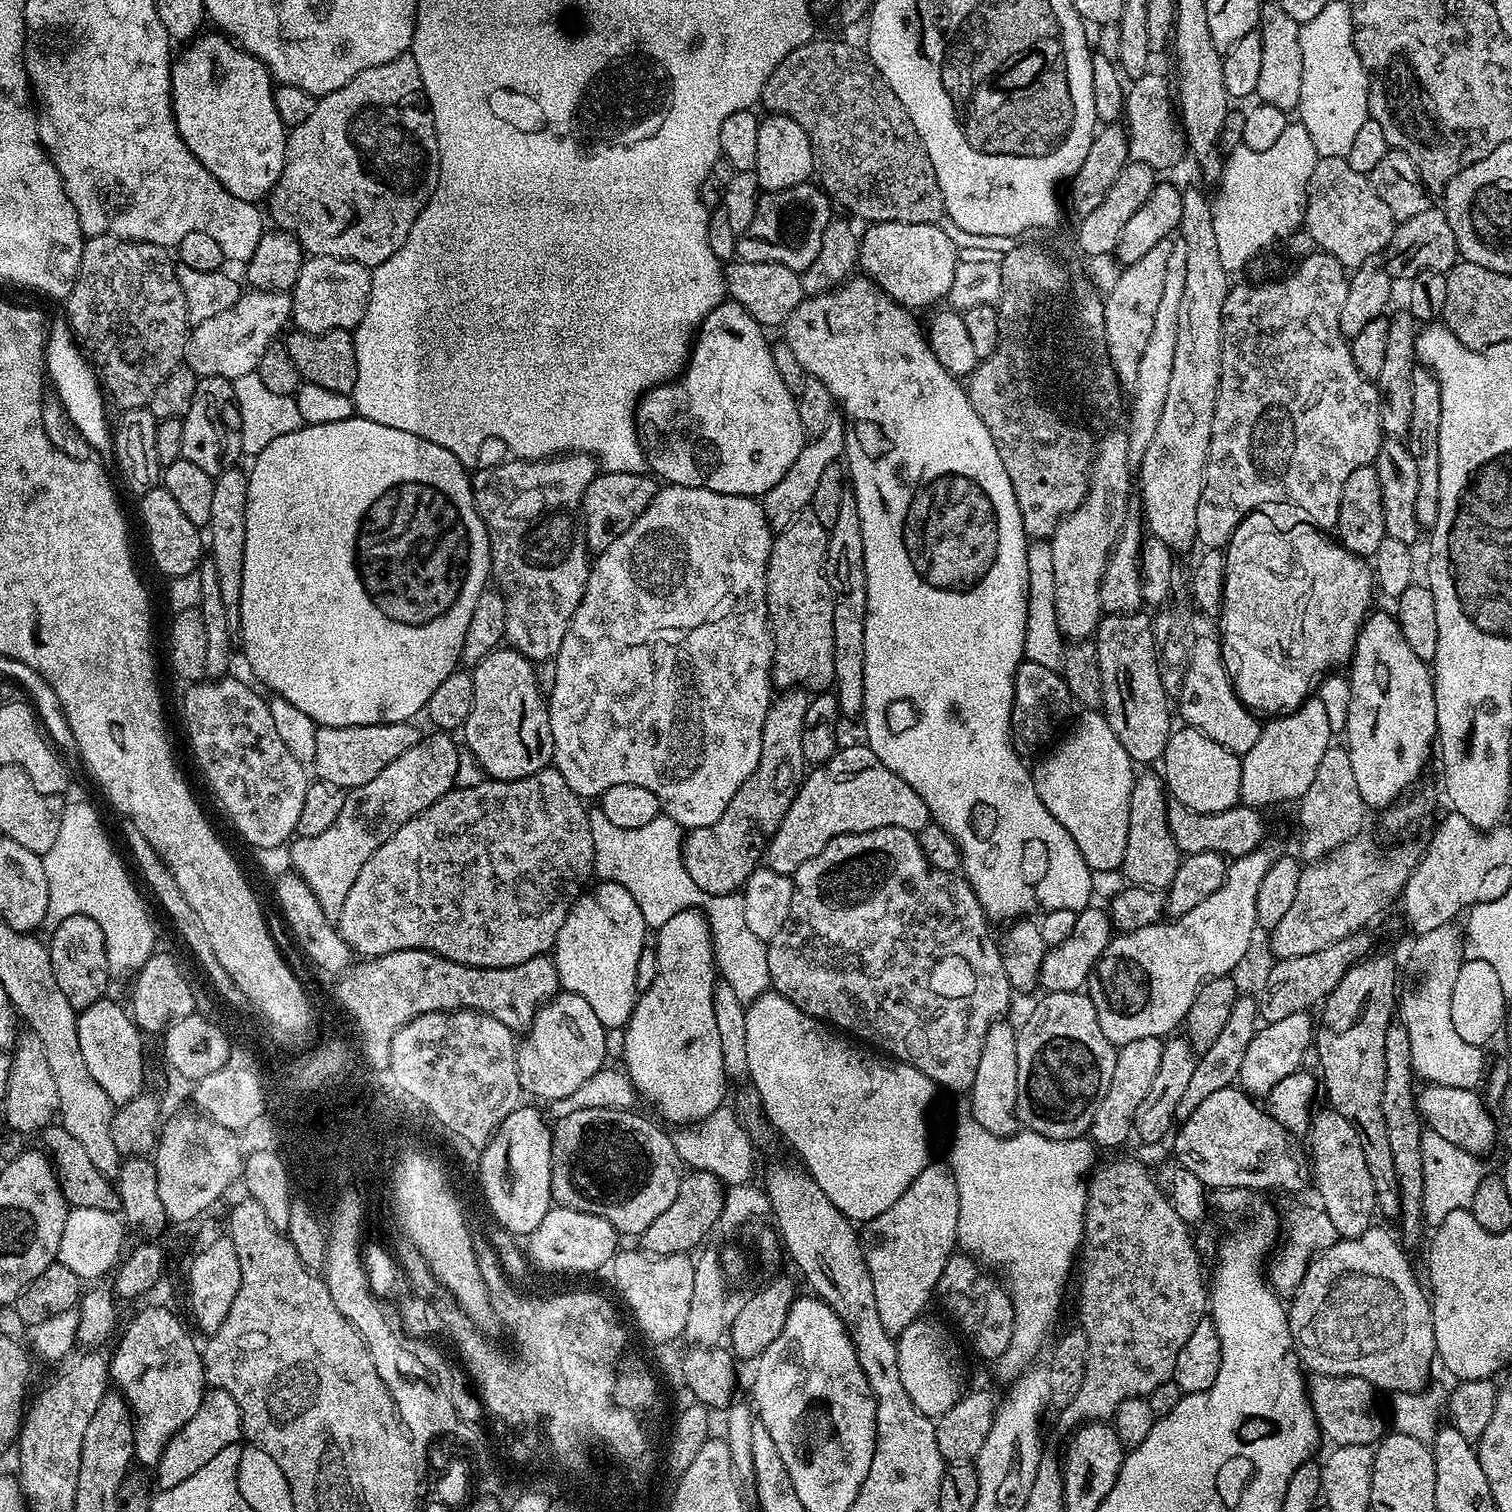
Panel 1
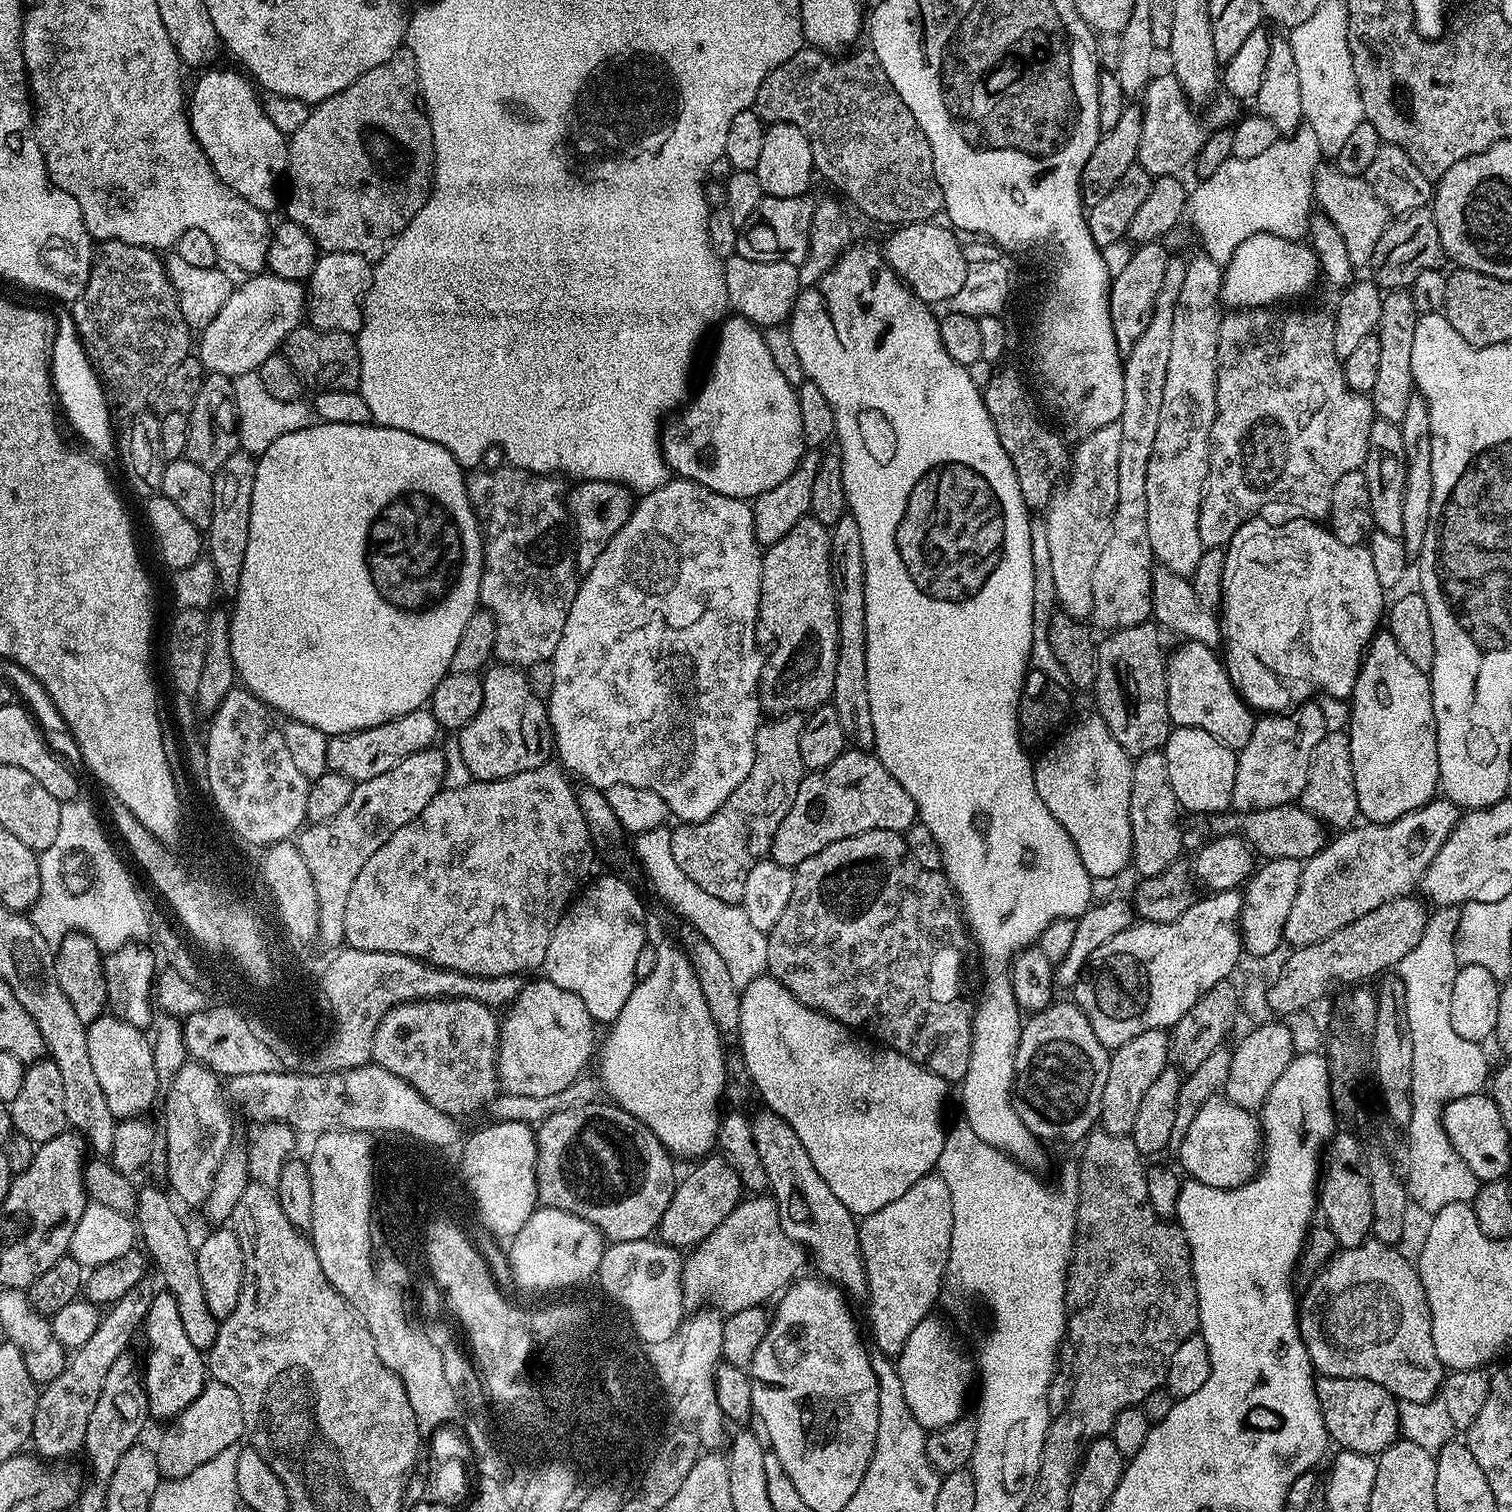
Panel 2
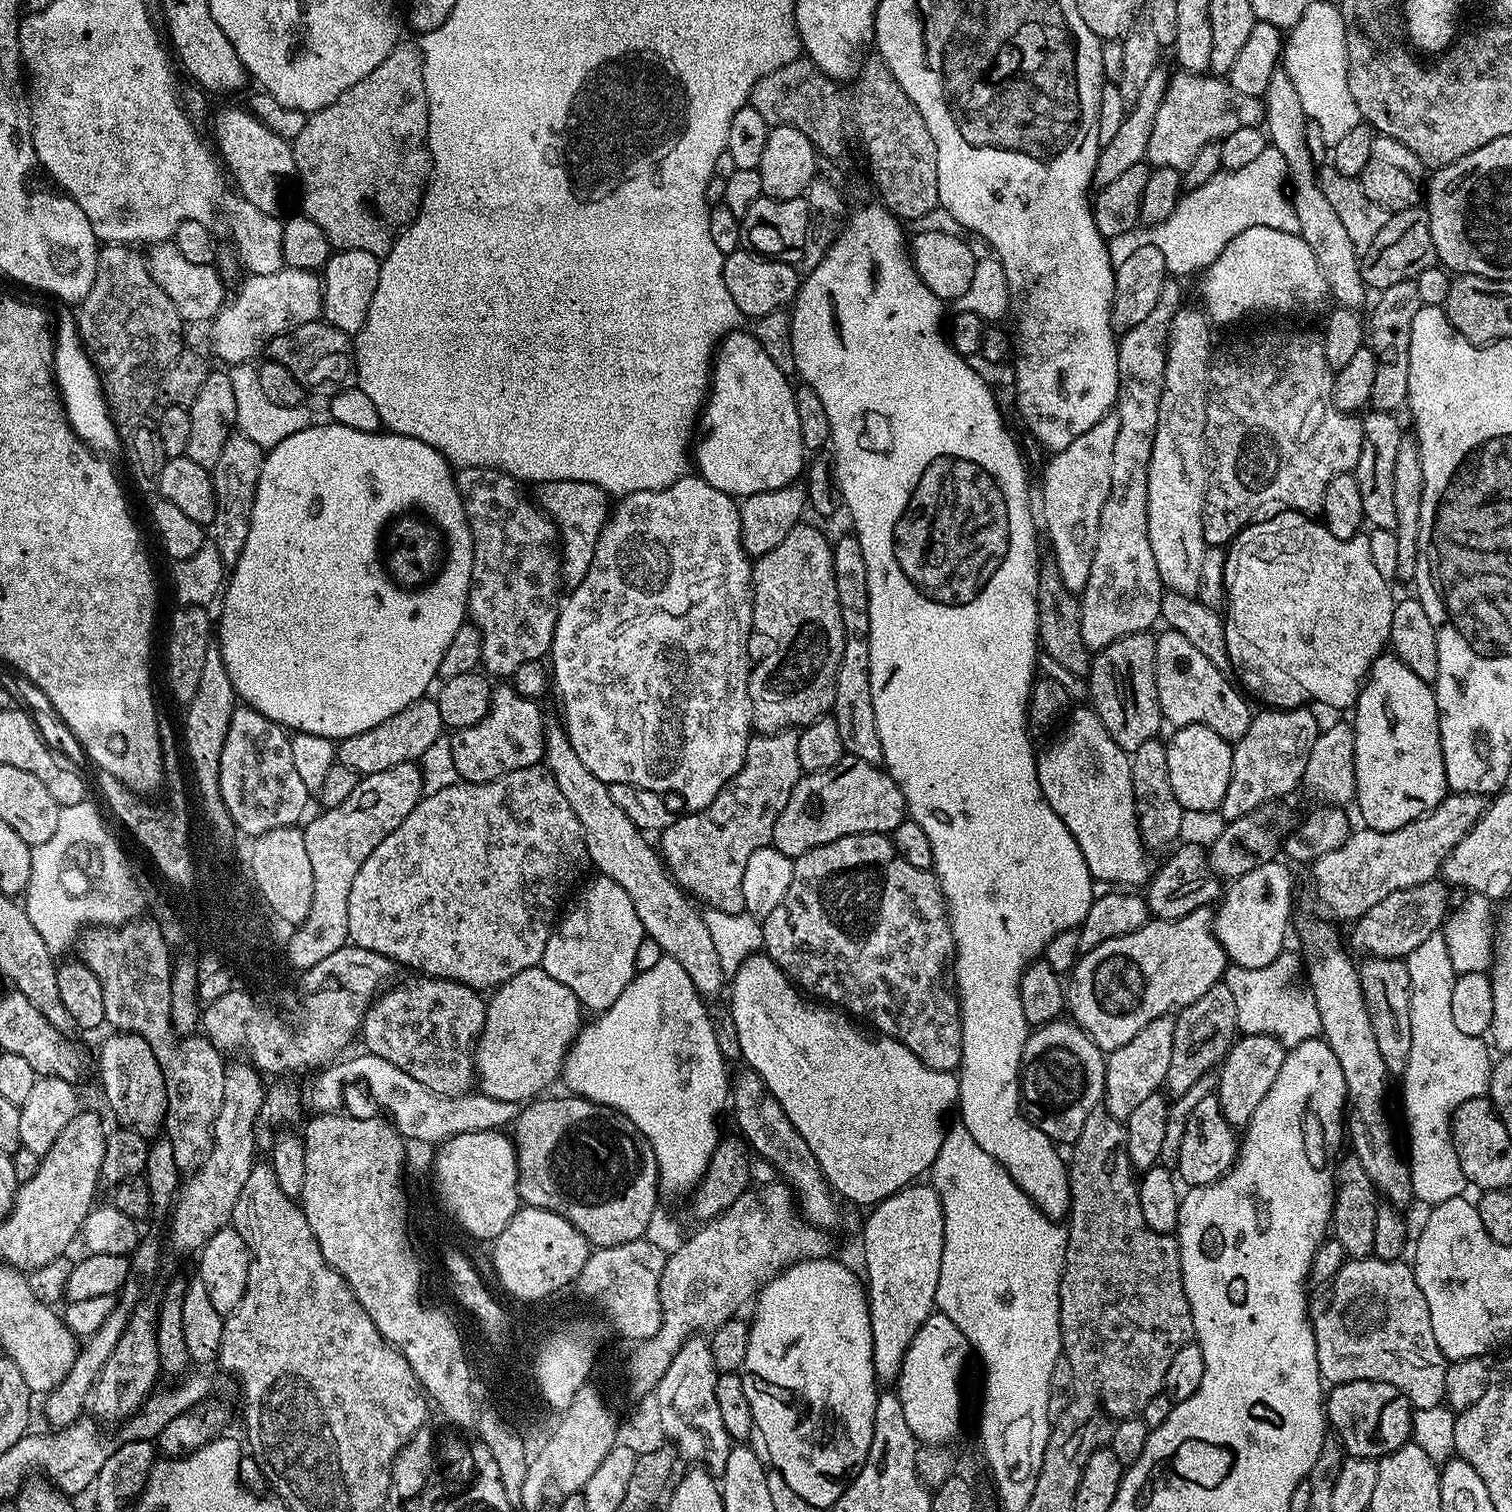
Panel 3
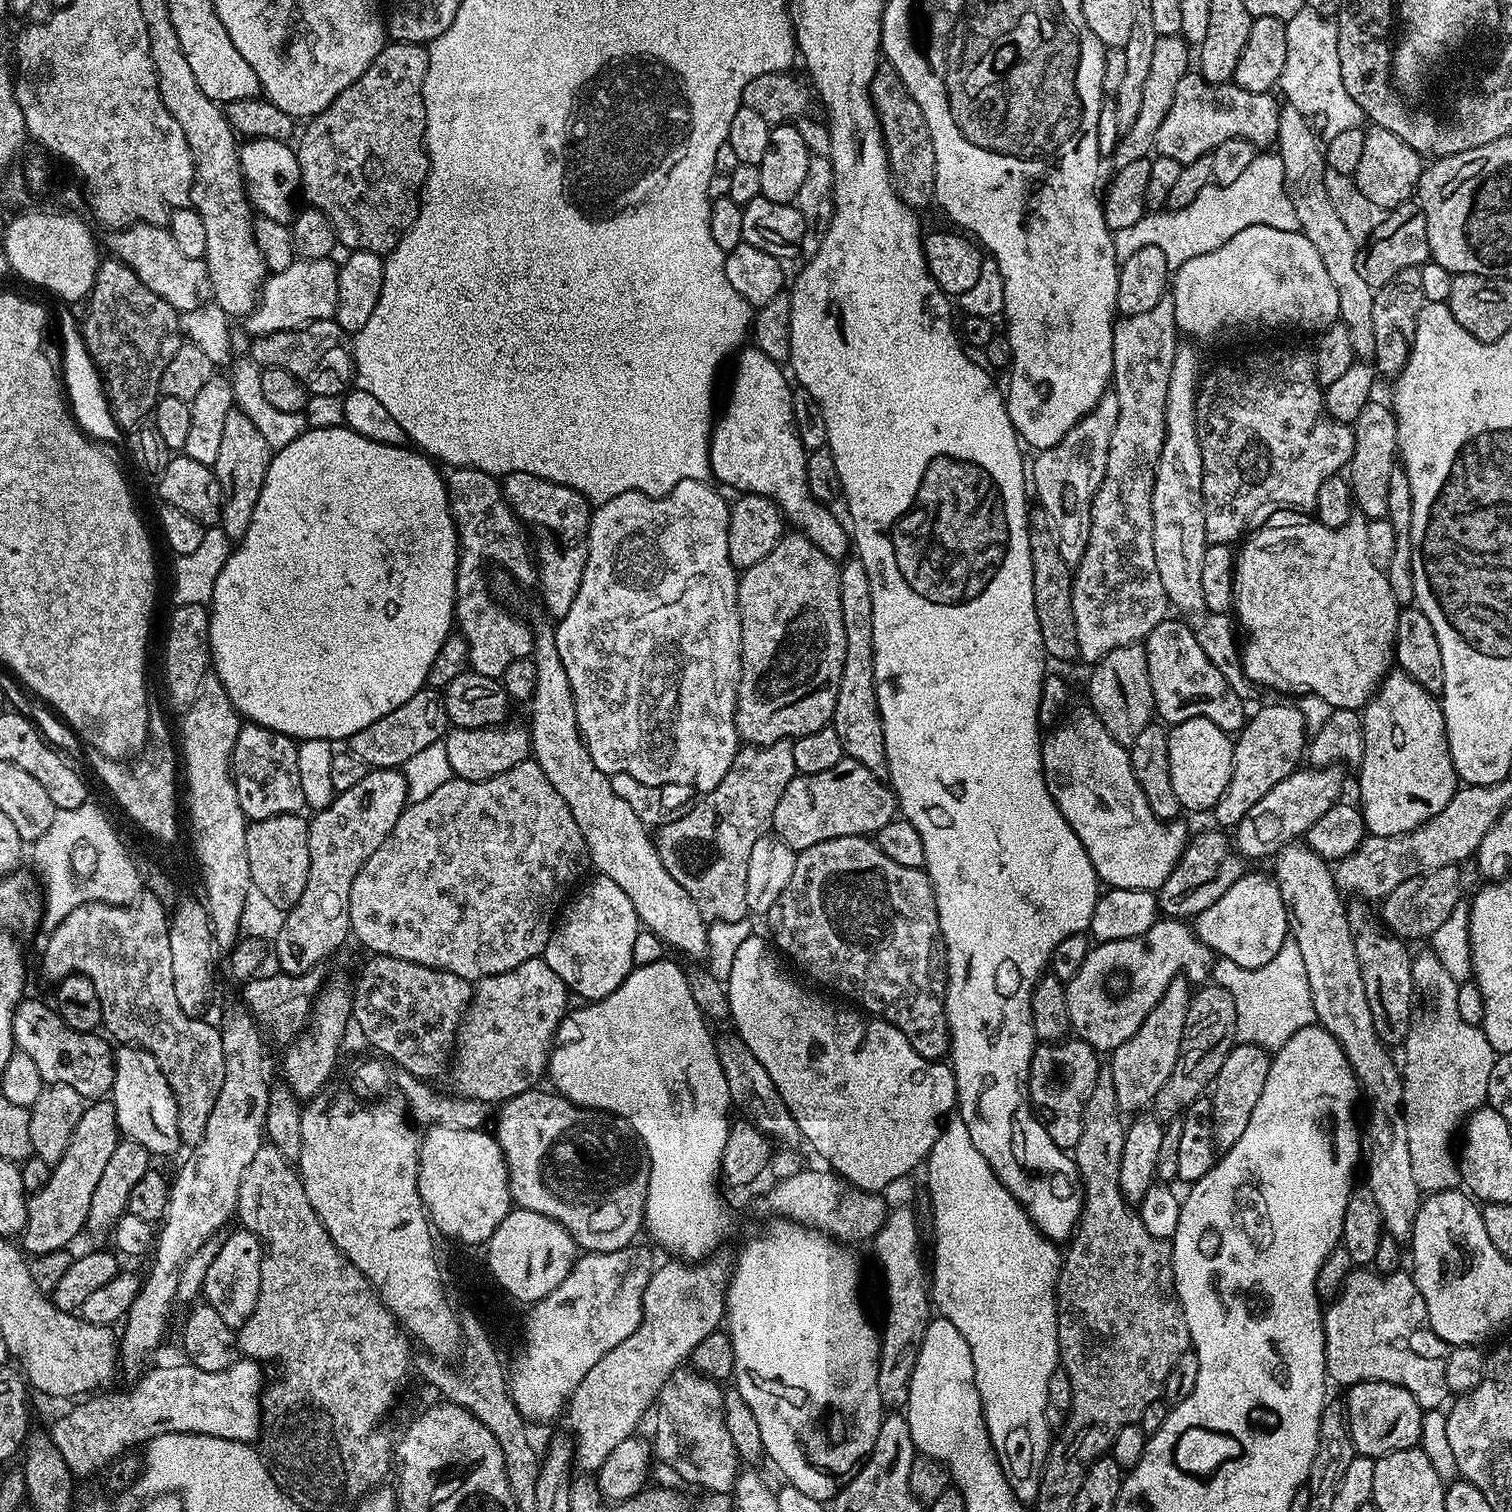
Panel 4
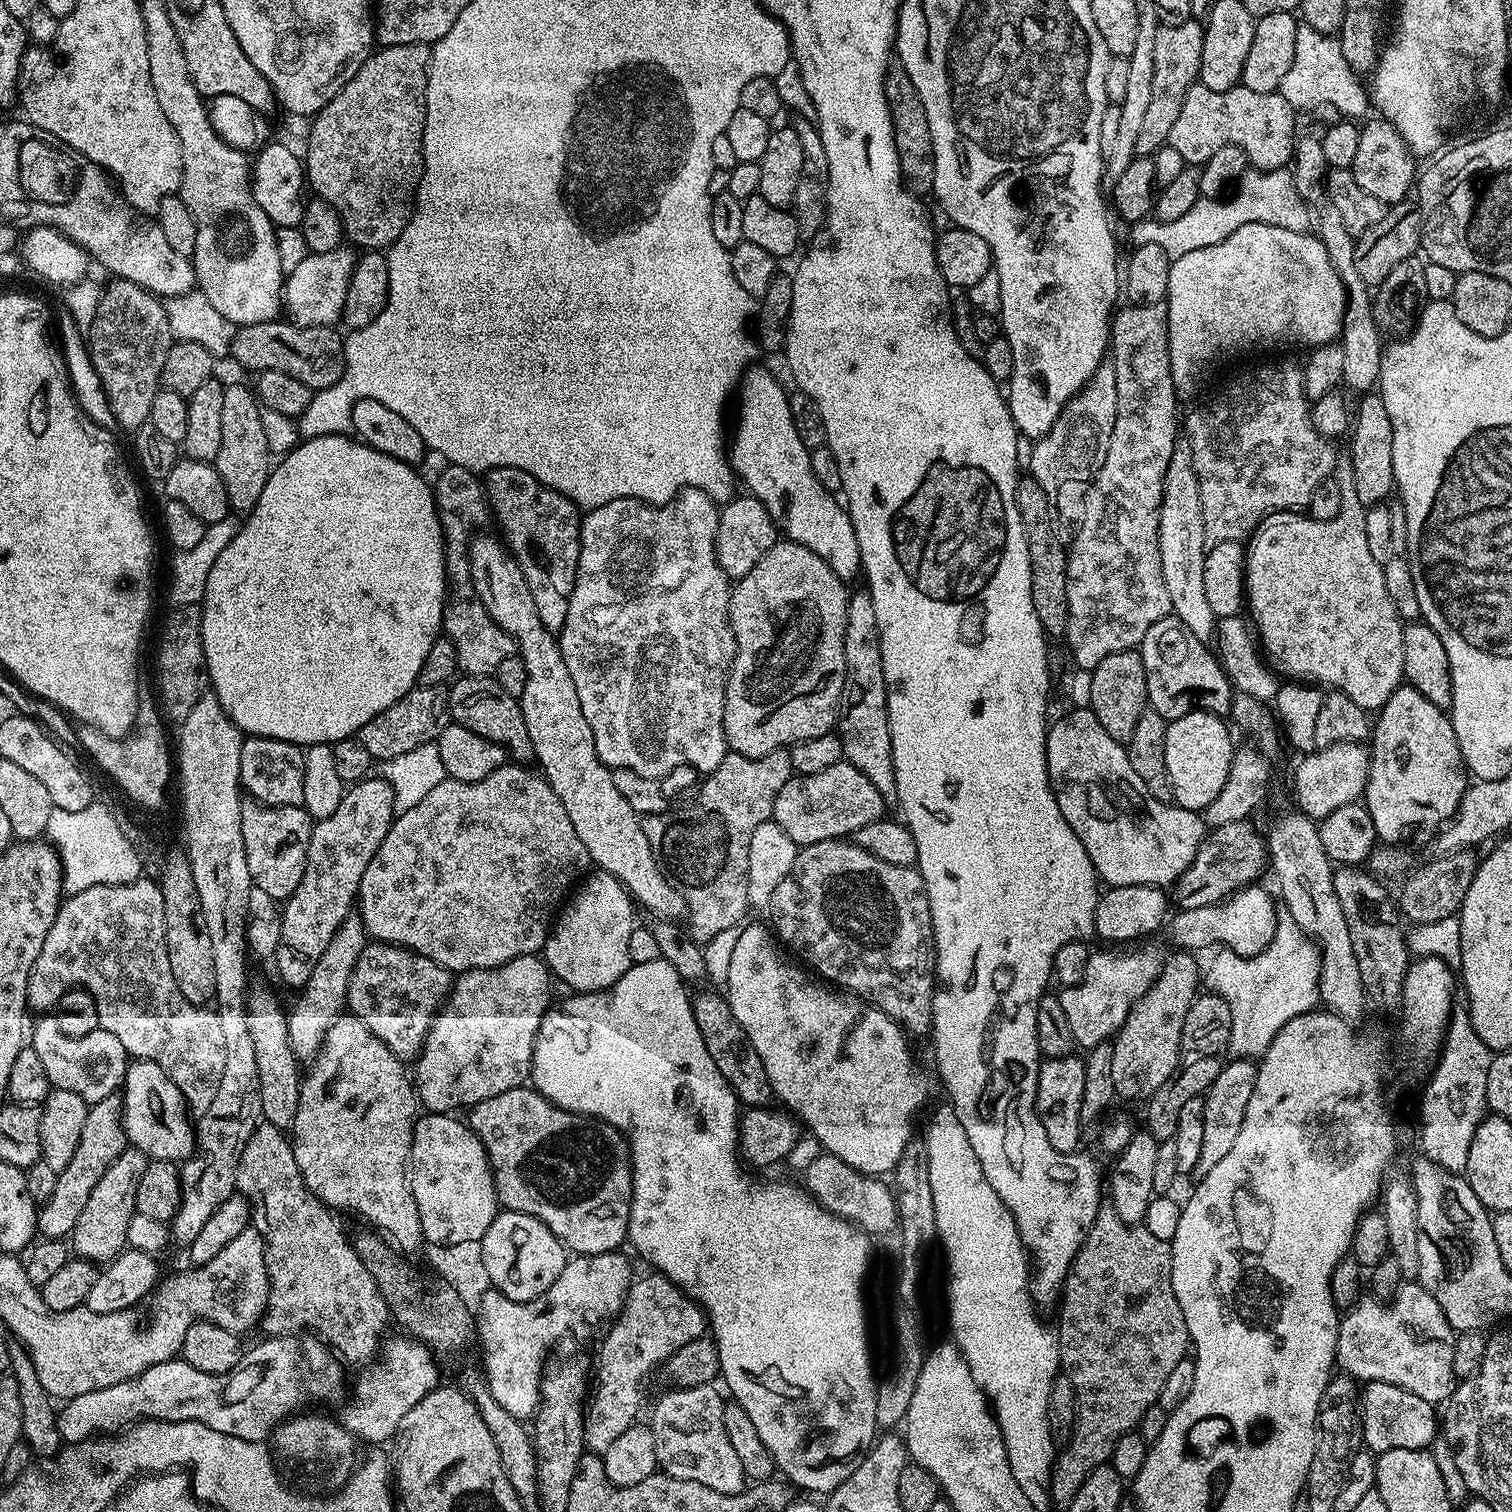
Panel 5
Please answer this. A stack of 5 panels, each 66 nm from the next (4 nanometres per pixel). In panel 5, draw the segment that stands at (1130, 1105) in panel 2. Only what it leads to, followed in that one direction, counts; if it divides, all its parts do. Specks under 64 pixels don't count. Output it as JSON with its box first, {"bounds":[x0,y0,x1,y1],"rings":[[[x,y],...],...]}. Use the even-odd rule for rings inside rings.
{"bounds":[1111,950,1202,1101],"rings":[[[1183,950],[1177,951],[1174,955],[1177,956],[1169,955],[1165,959],[1158,978],[1152,983],[1150,990],[1146,990],[1146,994],[1142,994],[1142,998],[1130,1010],[1126,1022],[1111,1041],[1114,1050],[1112,1064],[1114,1090],[1117,1097],[1123,1098],[1125,1096],[1128,1100],[1141,1099],[1140,1101],[1143,1101],[1152,1096],[1154,1090],[1158,1090],[1158,1086],[1162,1086],[1162,1082],[1166,1082],[1176,1073],[1176,1067],[1180,1061],[1182,1026],[1186,1022],[1186,1014],[1190,1010],[1190,1006],[1196,1001],[1198,995],[1196,987],[1199,986],[1200,980],[1202,984],[1202,972],[1200,976],[1200,968],[1196,965],[1195,958],[1197,957],[1195,955]]]}

